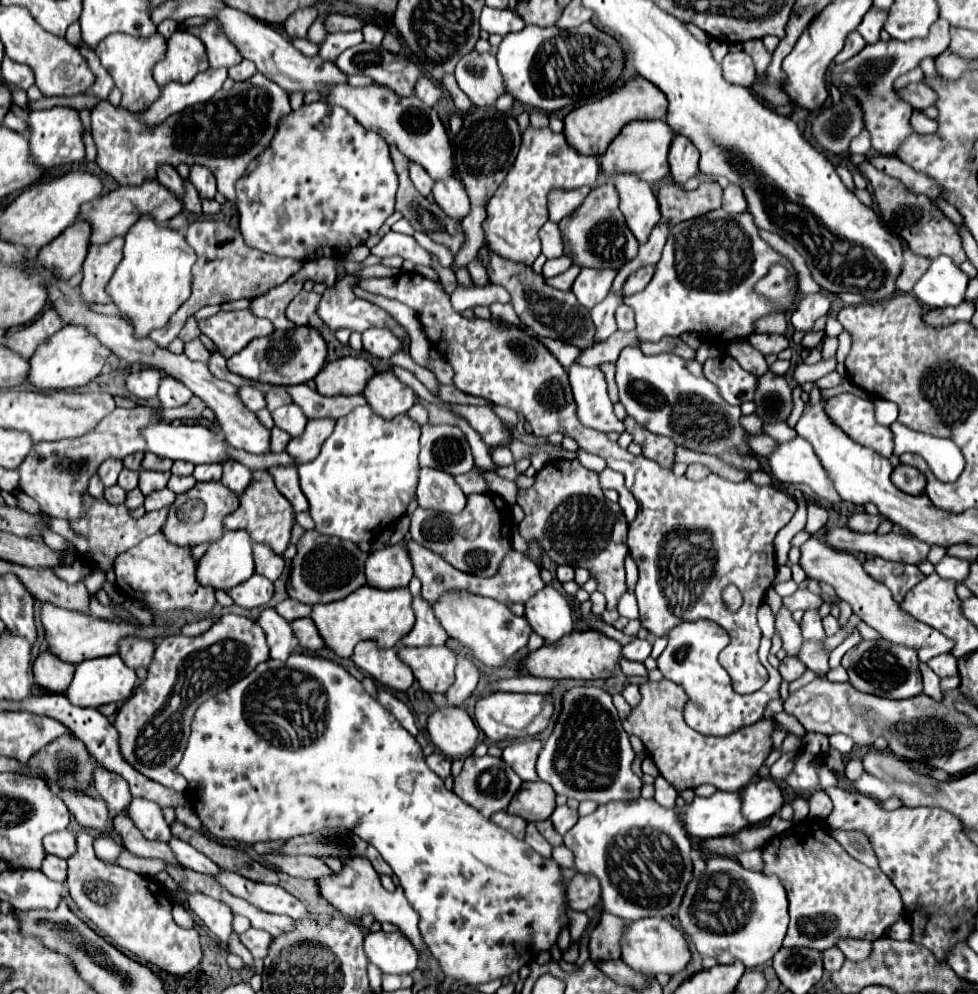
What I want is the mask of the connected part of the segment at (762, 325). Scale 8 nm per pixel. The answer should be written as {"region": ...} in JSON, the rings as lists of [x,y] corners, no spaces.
{"region":[[[772,314],[764,316],[756,322],[758,332],[774,332],[774,334],[786,334],[788,332],[788,320],[786,314]]]}

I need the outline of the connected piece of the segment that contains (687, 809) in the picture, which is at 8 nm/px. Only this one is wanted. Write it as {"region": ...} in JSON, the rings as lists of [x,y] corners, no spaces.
{"region":[[[722,792],[702,798],[694,796],[692,802],[686,802],[682,808],[674,808],[678,820],[686,828],[686,832],[694,838],[716,838],[736,834],[748,822],[740,812],[740,794]]]}

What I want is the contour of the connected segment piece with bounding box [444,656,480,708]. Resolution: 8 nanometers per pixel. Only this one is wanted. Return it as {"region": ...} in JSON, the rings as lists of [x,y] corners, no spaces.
{"region":[[[458,656],[456,682],[444,694],[448,706],[450,708],[460,708],[464,704],[464,700],[474,692],[474,688],[478,684],[478,678],[480,678],[480,672],[474,666],[474,662],[470,662],[466,656]]]}

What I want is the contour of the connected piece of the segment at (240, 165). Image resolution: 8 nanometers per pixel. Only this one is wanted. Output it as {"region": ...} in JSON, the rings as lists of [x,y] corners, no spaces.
{"region":[[[82,44],[80,54],[86,58],[90,70],[96,76],[90,90],[94,96],[100,98],[100,102],[92,108],[90,116],[92,136],[98,148],[96,164],[104,172],[112,174],[122,186],[142,184],[146,178],[156,178],[158,164],[204,164],[214,172],[218,192],[226,200],[236,202],[236,182],[244,176],[250,160],[258,158],[264,148],[270,146],[270,140],[274,138],[282,116],[288,116],[292,112],[288,92],[278,88],[278,84],[268,80],[264,74],[254,74],[250,80],[236,82],[230,92],[220,90],[208,102],[190,106],[154,128],[144,128],[138,122],[136,114],[130,114],[124,108],[112,106],[108,102],[108,94],[114,88],[114,80],[102,68],[94,50]]]}

